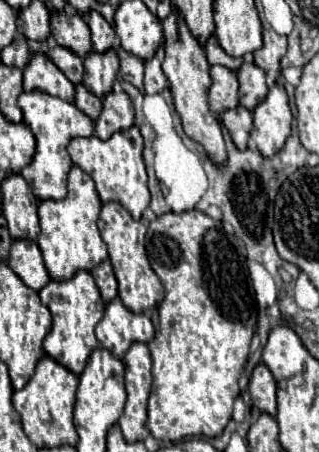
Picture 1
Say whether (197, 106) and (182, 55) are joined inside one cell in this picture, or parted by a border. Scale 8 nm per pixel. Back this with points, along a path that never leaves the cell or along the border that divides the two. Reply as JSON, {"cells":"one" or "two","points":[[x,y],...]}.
{"cells":"one","points":[[187,81]]}

